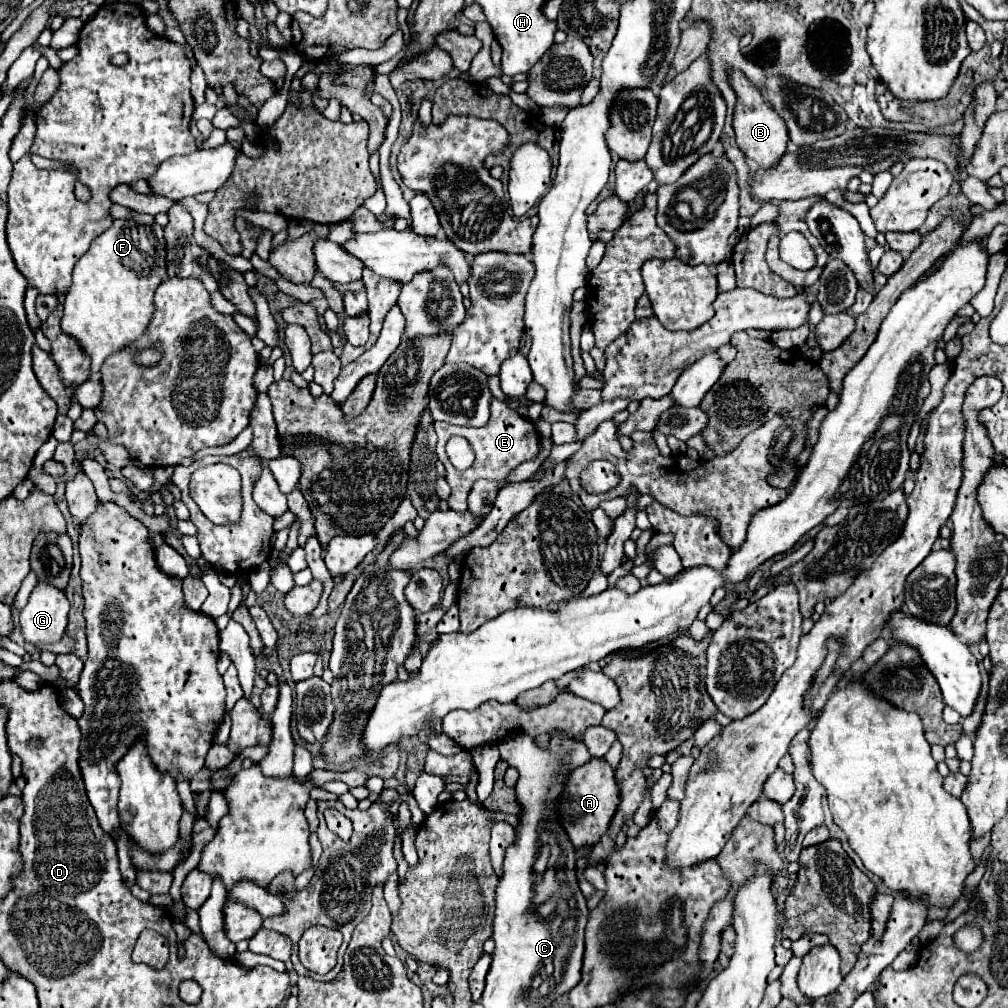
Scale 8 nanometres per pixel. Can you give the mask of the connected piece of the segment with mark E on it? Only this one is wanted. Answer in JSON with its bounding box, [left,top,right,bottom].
[435,398,539,510]

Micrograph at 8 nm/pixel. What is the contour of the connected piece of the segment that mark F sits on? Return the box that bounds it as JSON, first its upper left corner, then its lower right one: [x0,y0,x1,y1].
[61,212,165,372]

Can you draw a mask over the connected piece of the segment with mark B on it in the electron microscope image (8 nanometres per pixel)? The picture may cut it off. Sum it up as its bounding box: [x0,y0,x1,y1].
[731,70,789,168]

